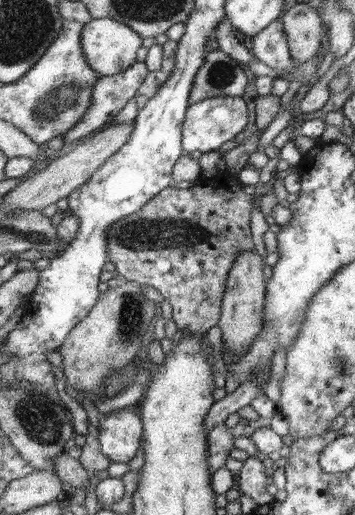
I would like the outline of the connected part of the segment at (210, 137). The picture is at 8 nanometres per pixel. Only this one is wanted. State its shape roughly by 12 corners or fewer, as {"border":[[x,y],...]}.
{"border":[[242,97],[188,105],[182,147],[216,151],[248,124]]}

